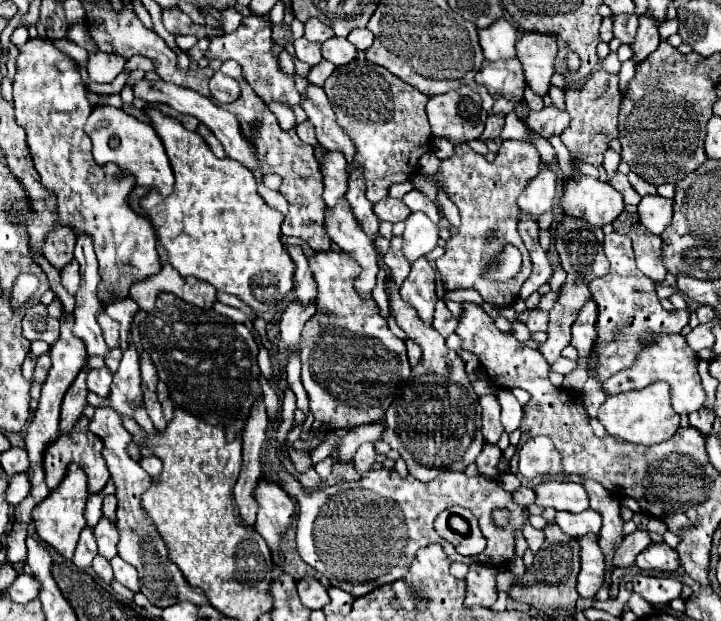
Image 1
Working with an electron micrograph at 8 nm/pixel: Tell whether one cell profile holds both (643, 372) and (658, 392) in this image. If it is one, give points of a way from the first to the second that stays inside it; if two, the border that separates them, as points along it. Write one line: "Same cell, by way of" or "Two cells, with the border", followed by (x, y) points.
Two cells, with the border (608, 396), (618, 395), (627, 391), (641, 390), (656, 382), (667, 382), (670, 387), (671, 405), (675, 413), (680, 414)

